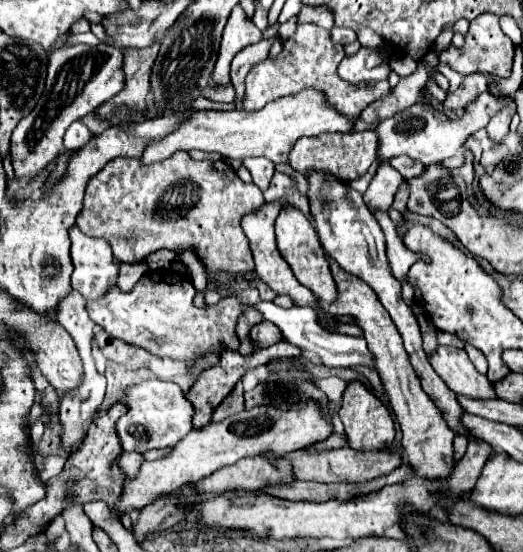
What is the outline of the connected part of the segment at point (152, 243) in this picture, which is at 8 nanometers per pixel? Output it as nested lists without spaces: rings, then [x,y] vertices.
[[[180,150],[170,158],[156,164],[142,164],[140,158],[114,158],[108,162],[86,188],[84,210],[78,216],[78,228],[92,236],[104,238],[114,252],[118,262],[138,262],[156,250],[186,250],[194,248],[208,268],[208,278],[212,270],[228,270],[242,278],[242,272],[254,270],[252,252],[248,248],[248,238],[240,230],[240,218],[264,204],[262,192],[256,184],[244,184],[226,160],[202,160],[196,162],[188,152]]]

